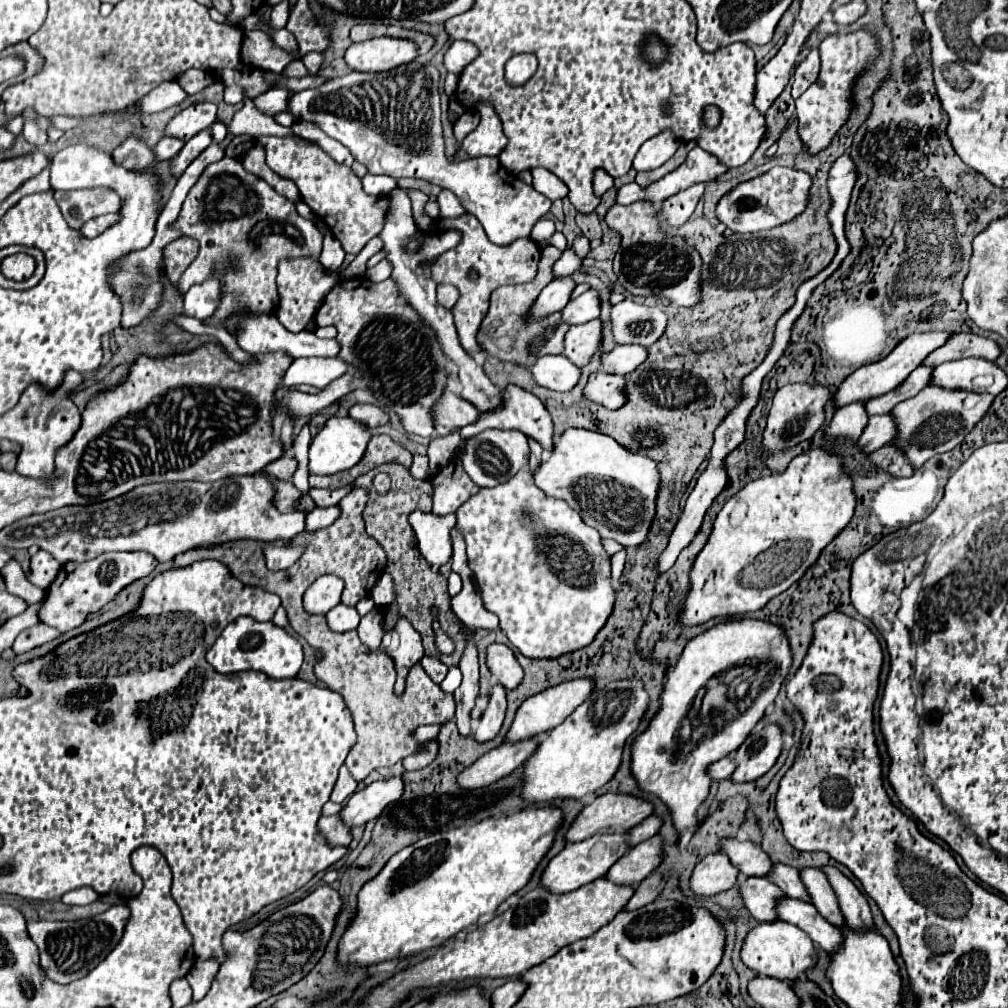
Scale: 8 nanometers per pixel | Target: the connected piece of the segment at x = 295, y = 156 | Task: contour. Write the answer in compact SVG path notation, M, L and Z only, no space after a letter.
M259 136L257 142L265 148L265 162L269 168L297 184L301 200L325 222L331 234L341 240L347 254L357 256L365 244L381 232L389 212L389 198L363 192L361 180L349 166L337 164L317 144L299 136Z

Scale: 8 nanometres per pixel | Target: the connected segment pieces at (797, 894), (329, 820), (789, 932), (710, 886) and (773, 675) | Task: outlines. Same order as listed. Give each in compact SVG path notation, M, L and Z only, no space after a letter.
M775 864L767 878L773 884L777 884L789 898L799 898L799 900L811 902L809 892L805 892L805 884L801 884L801 874L795 868L789 868L785 864Z
M323 816L319 820L319 832L331 842L331 844L343 844L349 846L353 836L351 828L341 820L341 816Z
M777 920L773 924L759 924L753 928L745 940L741 958L747 968L755 970L759 976L769 976L777 980L795 982L805 976L807 970L815 968L817 964L817 950L809 936L805 936L803 930L799 930L793 924L787 924L783 920Z
M713 852L705 856L693 870L691 890L699 896L713 896L729 890L737 884L739 870L731 864L725 852Z
M741 618L721 622L689 640L685 646L675 668L667 674L665 690L661 696L661 710L649 728L639 734L631 746L631 770L639 786L647 792L655 792L669 806L679 834L697 824L695 812L699 804L709 796L711 788L711 778L707 774L709 764L735 752L745 742L755 724L763 718L765 708L775 702L779 688L789 674L791 662L793 658L789 638L785 632L781 632L781 628L777 628L777 624L769 624L767 620Z

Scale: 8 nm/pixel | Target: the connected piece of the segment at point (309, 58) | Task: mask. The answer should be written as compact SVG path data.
M309 52L303 57L303 63L311 74L317 74L323 63L322 53Z

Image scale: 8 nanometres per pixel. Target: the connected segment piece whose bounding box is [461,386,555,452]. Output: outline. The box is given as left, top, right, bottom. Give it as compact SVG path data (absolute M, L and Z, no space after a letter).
M507 386L507 390L503 392L503 406L501 406L501 408L495 408L493 412L481 414L481 420L479 420L477 424L465 426L465 428L461 430L461 436L463 436L463 438L473 438L473 436L477 436L477 434L481 434L483 430L489 430L489 428L519 430L519 432L523 432L527 438L533 438L535 442L539 442L541 448L547 450L547 452L551 452L551 450L553 450L553 444L555 444L555 440L553 440L553 420L551 420L549 412L545 410L543 402L541 402L537 396L525 392L525 390L519 388L519 386Z

